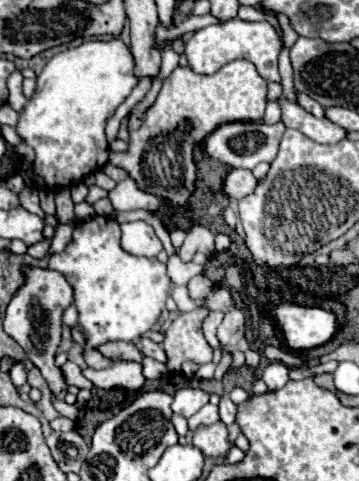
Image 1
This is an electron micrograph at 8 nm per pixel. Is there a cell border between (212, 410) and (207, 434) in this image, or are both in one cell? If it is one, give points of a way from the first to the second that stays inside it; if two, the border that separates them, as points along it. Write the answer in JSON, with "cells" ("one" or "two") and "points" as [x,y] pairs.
{"cells":"two","points":[[191,434],[202,425],[212,425],[212,423],[217,423],[220,420]]}

